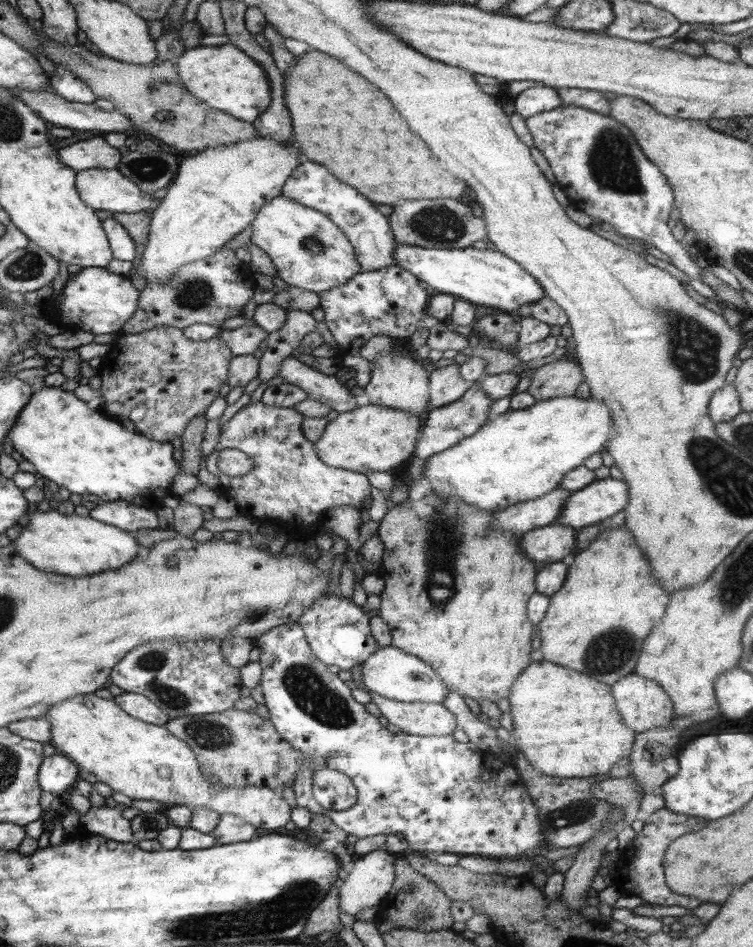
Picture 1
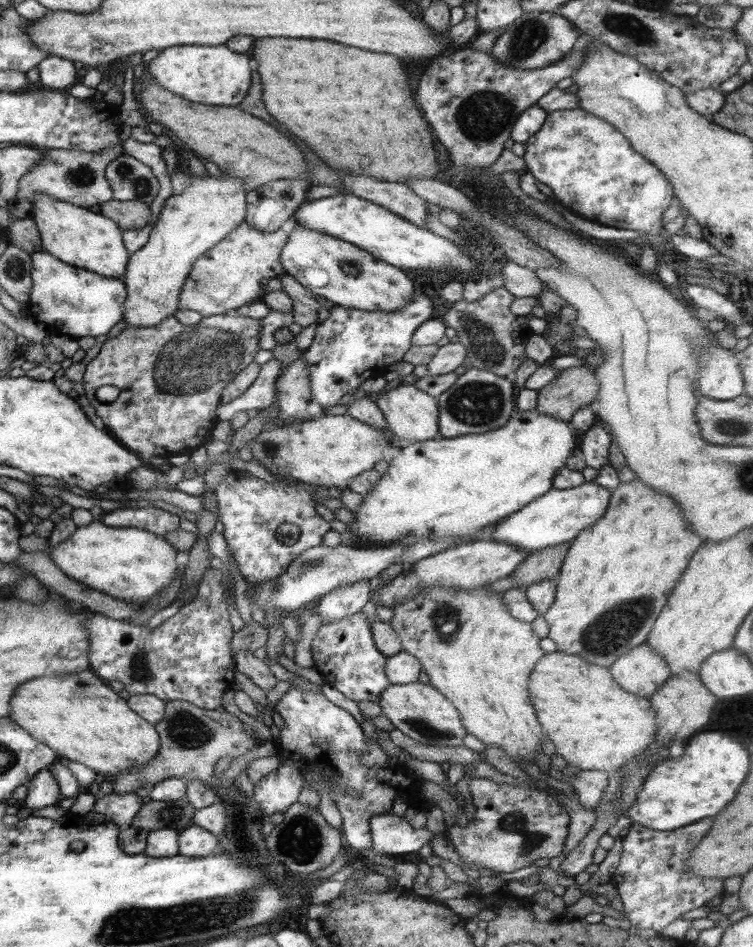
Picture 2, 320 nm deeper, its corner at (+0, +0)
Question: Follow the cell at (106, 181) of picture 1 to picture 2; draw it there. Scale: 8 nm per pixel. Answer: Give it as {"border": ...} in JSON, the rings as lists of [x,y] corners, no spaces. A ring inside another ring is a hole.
{"border":[[[117,144],[100,152],[86,152],[85,150],[45,149],[43,157],[19,180],[17,199],[24,198],[33,202],[37,194],[48,194],[52,198],[70,202],[74,206],[91,207],[94,204],[104,205],[113,200],[113,189],[105,170],[115,158],[123,153],[123,146]]]}

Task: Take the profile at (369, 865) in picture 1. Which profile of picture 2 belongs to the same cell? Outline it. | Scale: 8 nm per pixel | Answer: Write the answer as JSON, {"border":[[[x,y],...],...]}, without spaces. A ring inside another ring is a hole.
{"border":[[[388,811],[369,820],[373,850],[378,854],[392,857],[418,852],[433,838],[426,827],[414,828],[405,817]]]}

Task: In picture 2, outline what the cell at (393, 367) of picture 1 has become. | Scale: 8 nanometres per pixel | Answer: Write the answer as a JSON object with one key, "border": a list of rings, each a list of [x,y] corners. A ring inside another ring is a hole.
{"border":[[[413,384],[399,385],[380,395],[375,403],[383,412],[392,432],[397,434],[403,443],[440,439],[442,437],[438,424],[439,406],[437,399],[426,394],[426,391],[418,390],[418,387]]]}

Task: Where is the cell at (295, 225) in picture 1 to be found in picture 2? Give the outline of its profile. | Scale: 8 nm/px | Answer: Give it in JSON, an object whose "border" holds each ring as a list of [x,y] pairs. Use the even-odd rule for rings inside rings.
{"border":[[[298,223],[290,231],[280,255],[285,272],[312,293],[330,300],[334,305],[366,310],[394,312],[408,304],[416,289],[404,270],[366,252],[350,242],[314,232]]]}

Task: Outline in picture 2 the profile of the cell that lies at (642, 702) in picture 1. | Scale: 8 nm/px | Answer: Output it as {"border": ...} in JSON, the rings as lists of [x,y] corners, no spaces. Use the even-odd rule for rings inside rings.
{"border":[[[648,642],[631,648],[610,666],[614,680],[628,692],[652,696],[671,677],[666,659],[655,653]]]}

